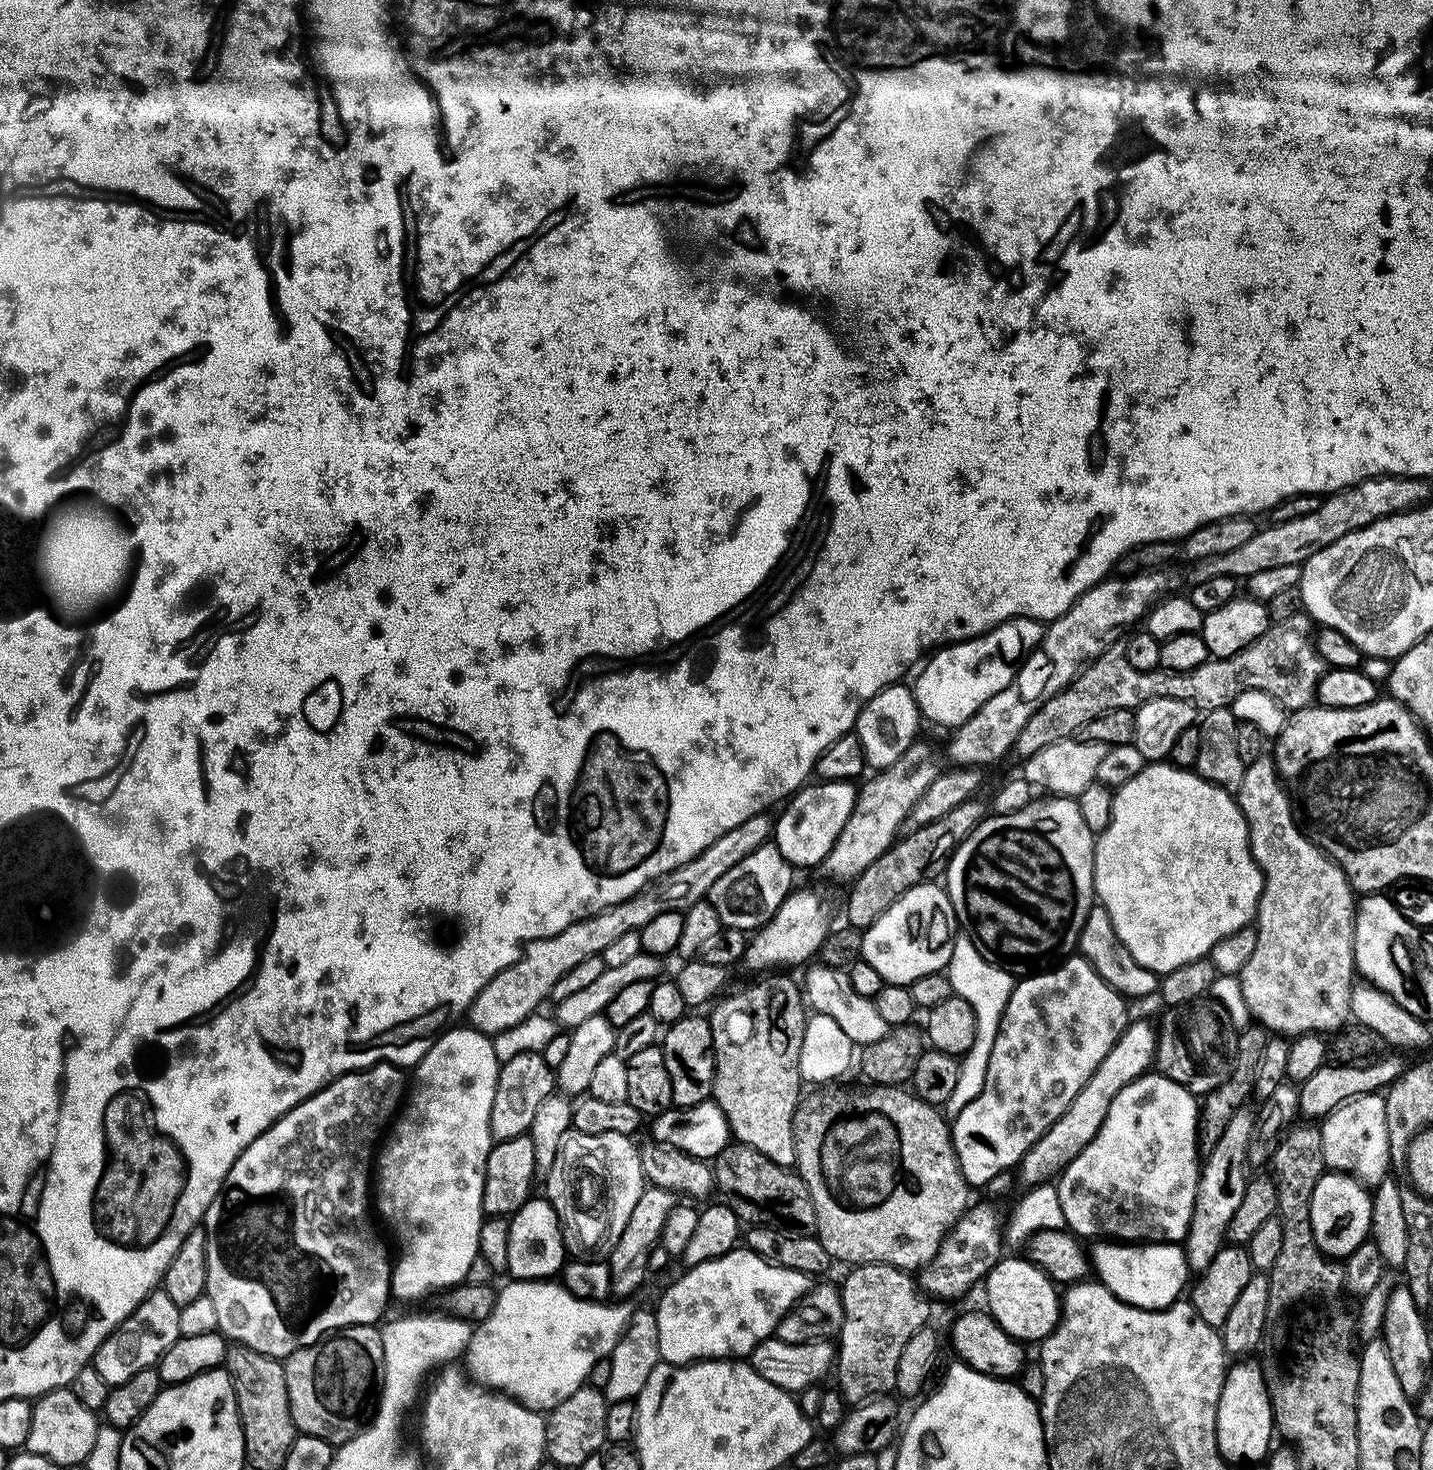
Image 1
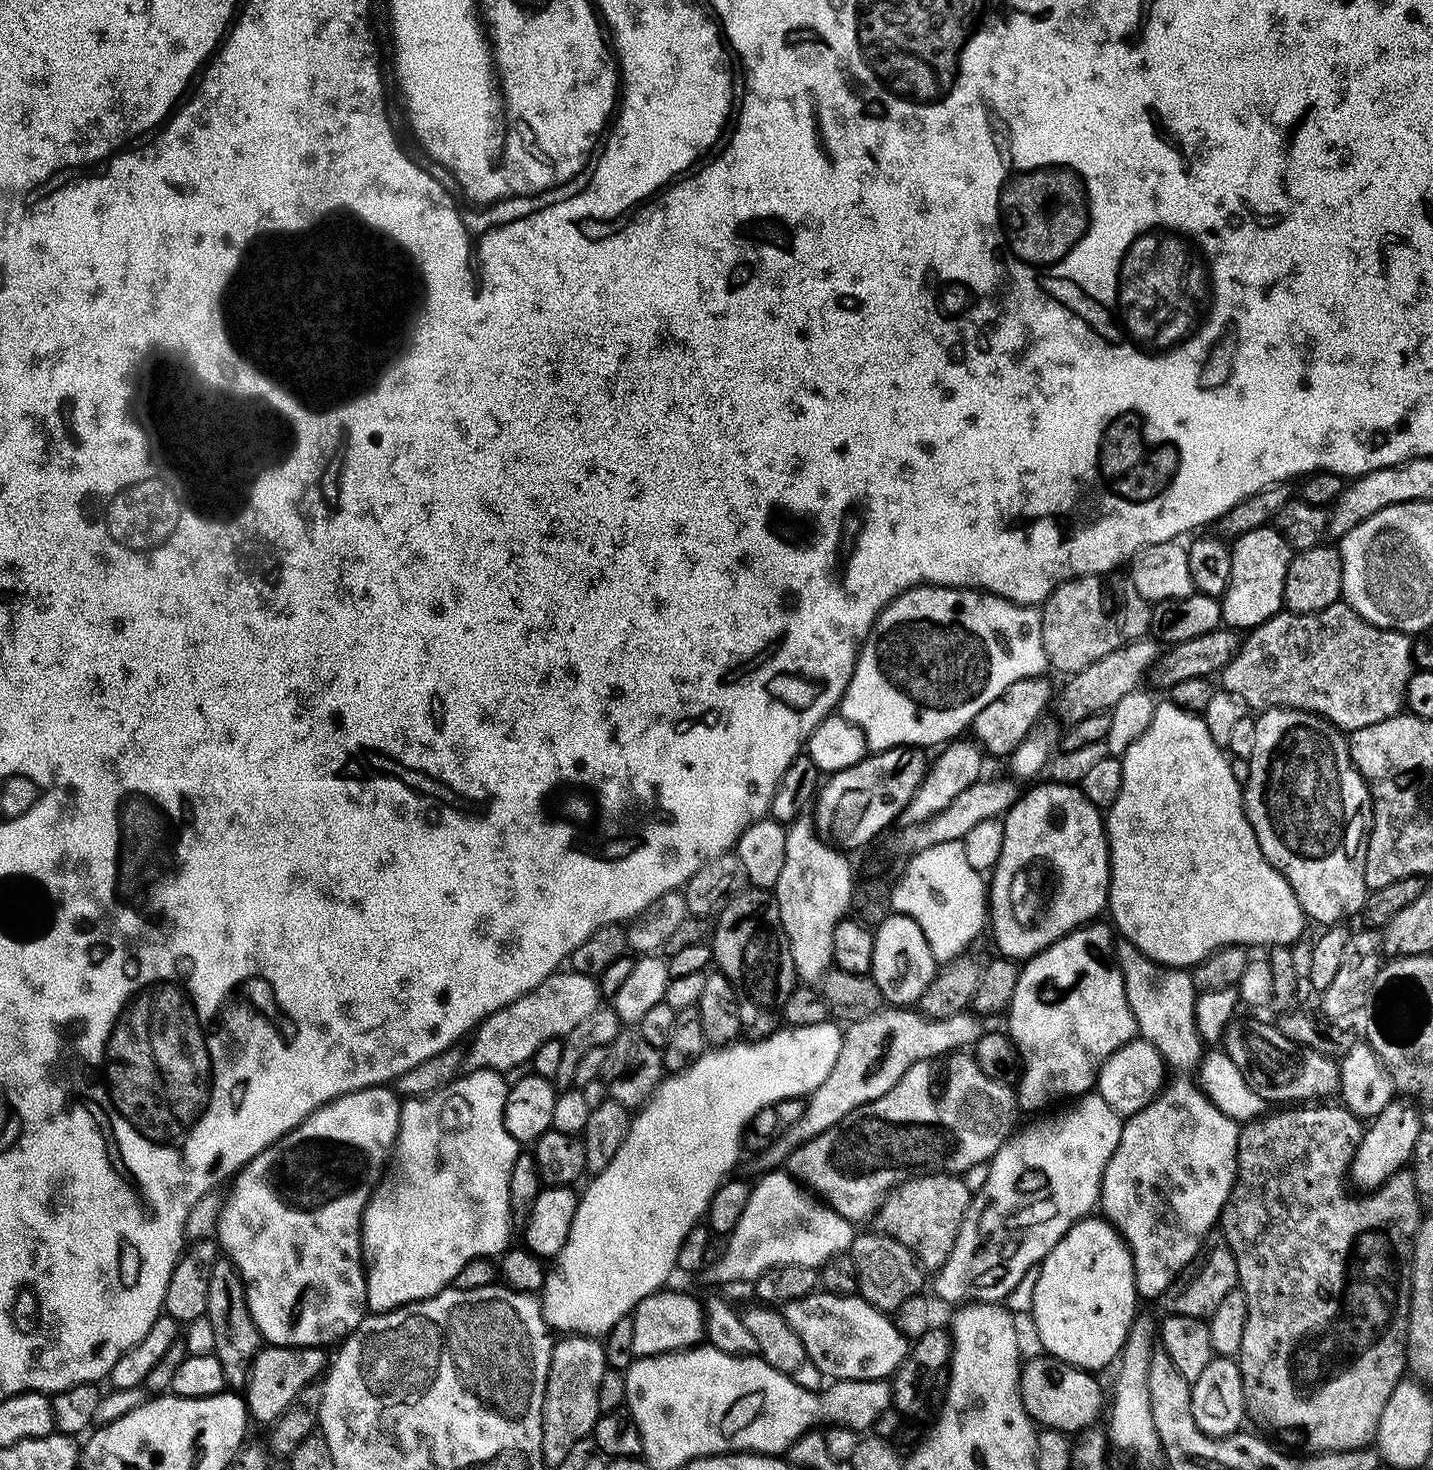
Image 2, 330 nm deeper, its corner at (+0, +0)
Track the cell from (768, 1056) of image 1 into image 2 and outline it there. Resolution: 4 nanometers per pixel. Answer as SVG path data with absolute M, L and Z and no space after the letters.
M751 886L737 892L715 917L710 947L715 967L736 991L741 1029L752 1038L771 1036L781 1027L786 998L798 987L775 895L769 889Z

